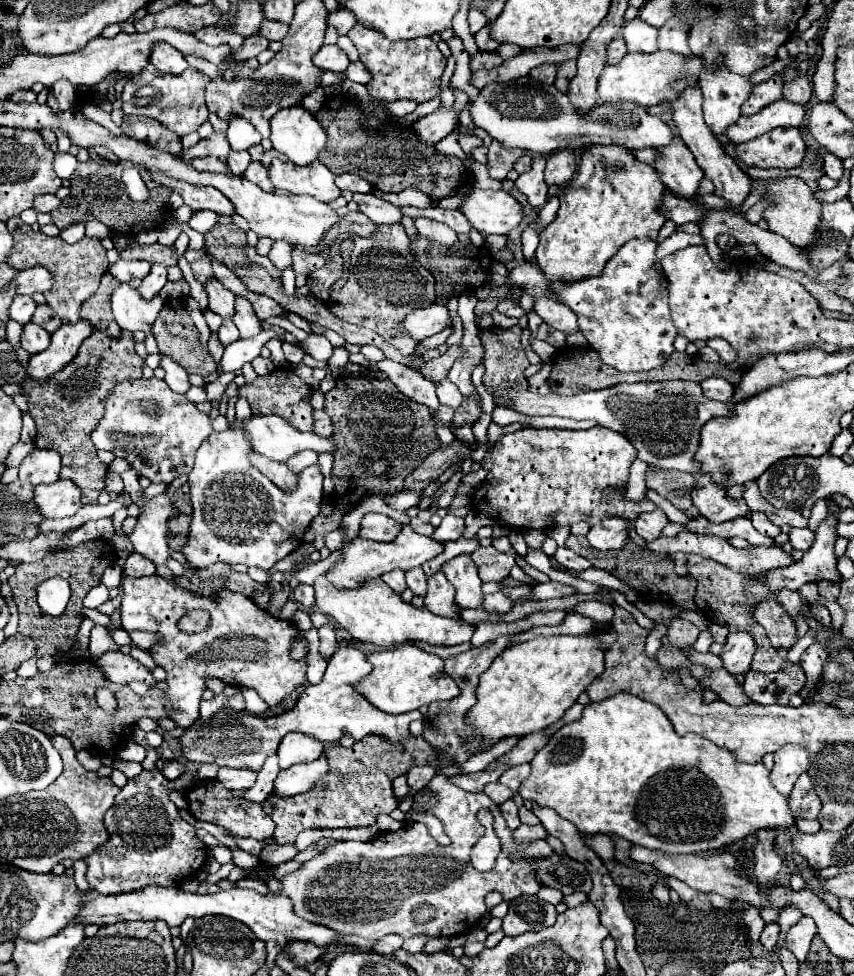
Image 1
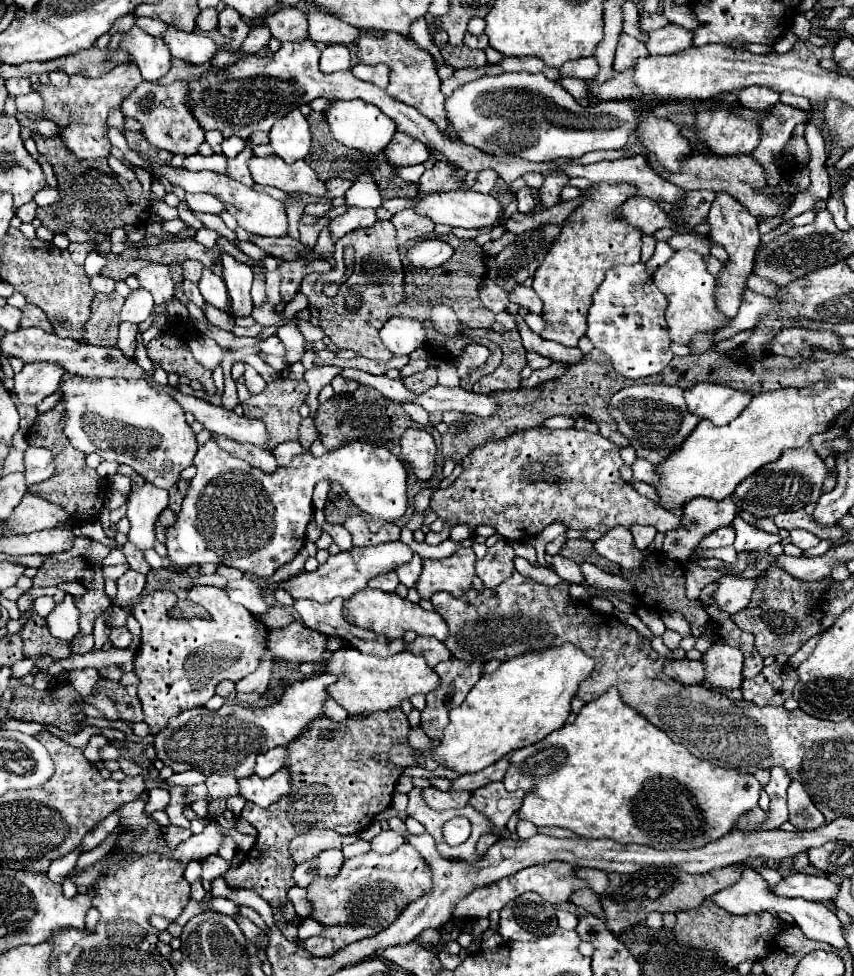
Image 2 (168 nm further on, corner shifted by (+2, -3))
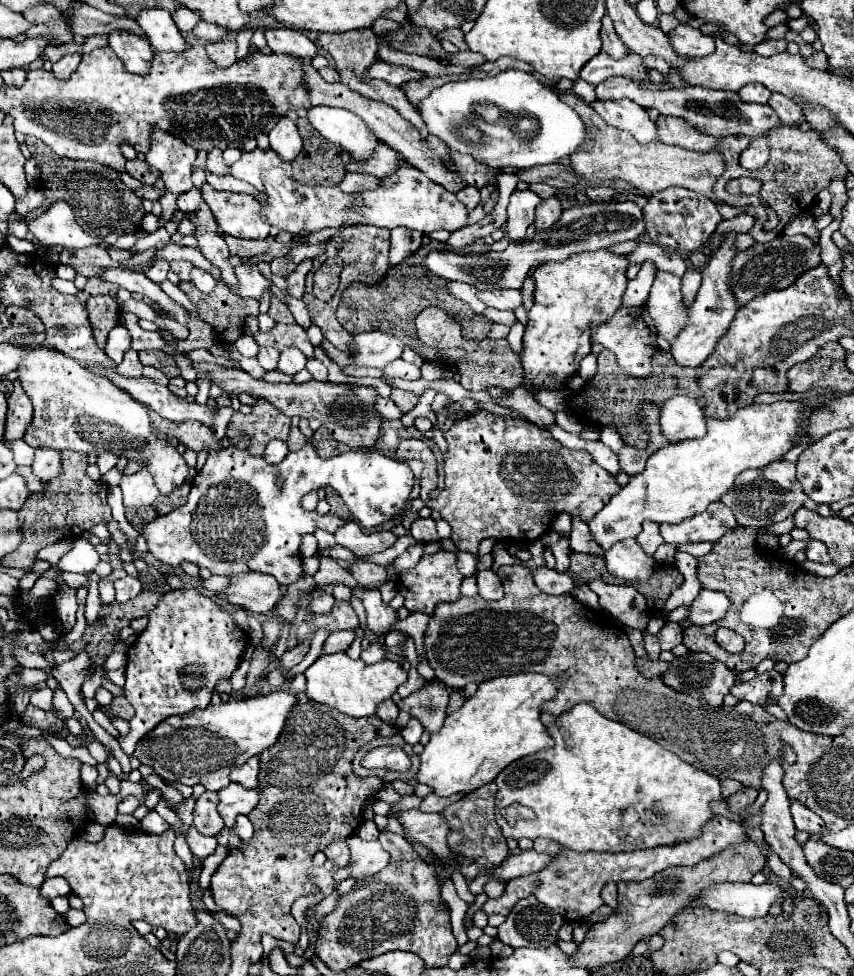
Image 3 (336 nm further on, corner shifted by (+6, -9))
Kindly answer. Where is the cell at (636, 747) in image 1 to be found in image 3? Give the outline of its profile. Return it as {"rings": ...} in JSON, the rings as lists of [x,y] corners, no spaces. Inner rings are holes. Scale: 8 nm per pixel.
{"rings":[[[579,703],[575,705],[571,711],[563,713],[561,717],[557,717],[555,725],[549,725],[547,731],[553,735],[555,745],[537,753],[531,753],[523,759],[513,761],[511,765],[507,765],[495,779],[499,791],[497,791],[497,807],[507,807],[511,803],[519,803],[519,805],[527,805],[535,811],[535,819],[519,819],[513,827],[505,821],[499,819],[499,827],[503,831],[505,837],[513,837],[513,839],[521,839],[521,837],[529,837],[529,839],[537,839],[537,837],[547,837],[553,839],[573,851],[609,851],[609,853],[619,853],[619,851],[635,851],[635,849],[653,849],[659,845],[675,845],[675,843],[685,843],[691,839],[697,839],[705,827],[705,823],[711,821],[713,817],[713,809],[711,803],[713,801],[725,801],[723,793],[721,793],[721,781],[701,769],[691,767],[689,763],[685,763],[683,759],[679,759],[675,753],[663,749],[659,743],[651,741],[649,737],[635,733],[633,729],[627,729],[623,723],[605,719],[599,711],[595,711],[595,707],[591,707],[589,703]]]}

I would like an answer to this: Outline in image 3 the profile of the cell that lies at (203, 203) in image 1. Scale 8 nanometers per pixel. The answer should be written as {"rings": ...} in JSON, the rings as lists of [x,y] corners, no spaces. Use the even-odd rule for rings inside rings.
{"rings":[[[191,189],[183,195],[177,197],[177,207],[183,211],[183,213],[191,213],[191,211],[197,211],[199,209],[199,203],[203,203],[203,197],[199,195],[199,189]]]}

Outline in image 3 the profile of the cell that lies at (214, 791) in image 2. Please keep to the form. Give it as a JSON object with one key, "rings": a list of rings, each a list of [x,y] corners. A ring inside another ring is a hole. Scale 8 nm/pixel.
{"rings":[[[203,791],[197,797],[195,811],[193,811],[193,823],[201,835],[217,835],[223,829],[223,819],[217,813],[219,793],[217,791]]]}

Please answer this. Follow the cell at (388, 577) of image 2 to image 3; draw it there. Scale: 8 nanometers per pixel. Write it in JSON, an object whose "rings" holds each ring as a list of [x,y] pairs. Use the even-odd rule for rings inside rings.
{"rings":[[[357,561],[349,567],[351,575],[355,577],[355,581],[359,585],[365,585],[369,589],[379,589],[383,583],[389,581],[389,573],[385,567],[379,567],[379,565],[373,565],[373,563],[363,563],[363,561]]]}

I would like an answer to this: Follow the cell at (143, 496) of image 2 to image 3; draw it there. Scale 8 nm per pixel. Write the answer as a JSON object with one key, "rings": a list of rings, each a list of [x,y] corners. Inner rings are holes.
{"rings":[[[145,469],[135,475],[123,475],[119,487],[123,491],[123,503],[127,509],[153,507],[155,499],[159,497],[159,489],[155,487],[151,473]]]}

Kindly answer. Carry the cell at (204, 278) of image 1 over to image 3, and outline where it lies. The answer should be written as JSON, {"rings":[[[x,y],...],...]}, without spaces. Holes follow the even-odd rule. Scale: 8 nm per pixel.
{"rings":[[[179,261],[179,263],[171,263],[171,269],[179,275],[181,281],[189,281],[189,275],[191,275],[193,265],[189,261]]]}

